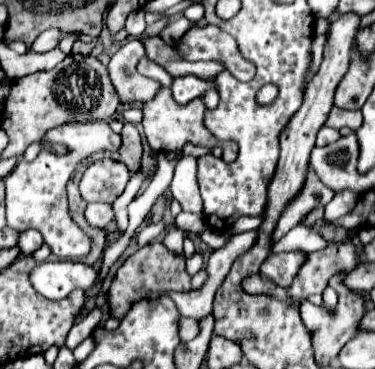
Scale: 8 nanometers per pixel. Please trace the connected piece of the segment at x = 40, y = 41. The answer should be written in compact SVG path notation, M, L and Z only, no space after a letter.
M51 28L51 30L45 30L45 32L35 40L35 44L29 48L29 52L47 52L47 50L53 50L65 36L69 36L69 38L73 38L73 40L79 40L79 34Z

